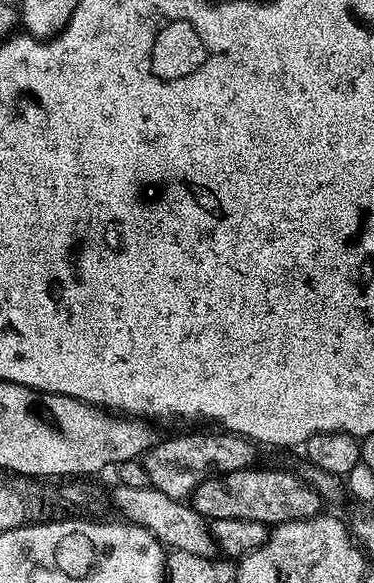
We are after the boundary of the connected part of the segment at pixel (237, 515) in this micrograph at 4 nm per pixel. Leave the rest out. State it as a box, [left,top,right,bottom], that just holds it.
[193,466,325,526]

